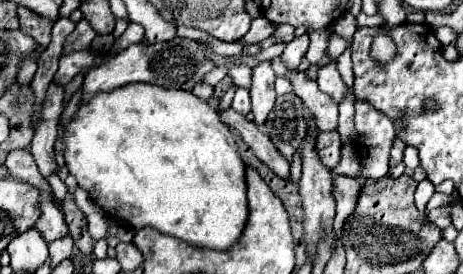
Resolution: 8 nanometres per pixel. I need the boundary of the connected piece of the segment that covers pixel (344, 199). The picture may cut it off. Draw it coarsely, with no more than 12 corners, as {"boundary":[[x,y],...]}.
{"boundary":[[334,176],[336,236],[358,202],[362,180]]}

